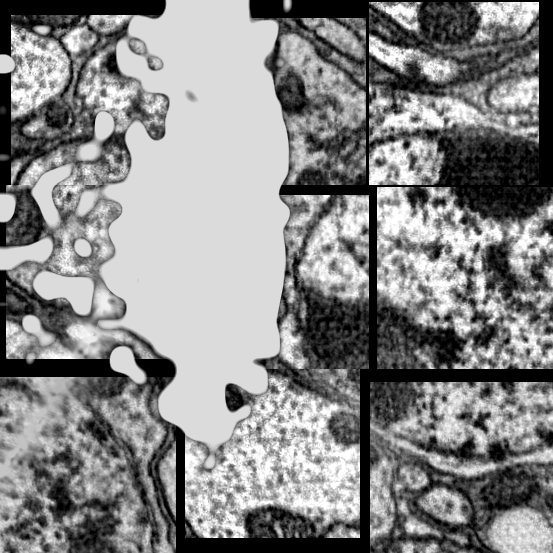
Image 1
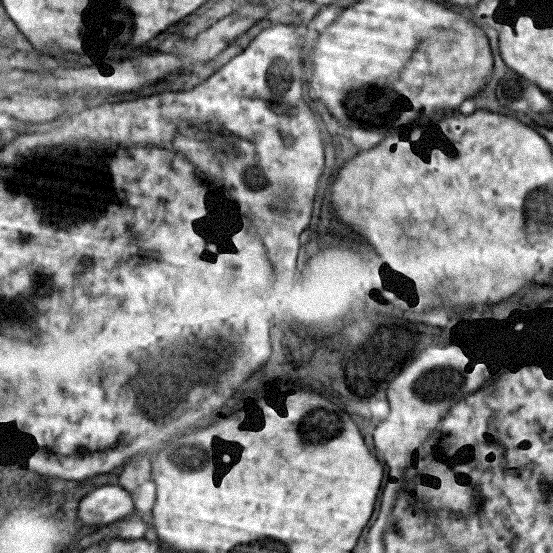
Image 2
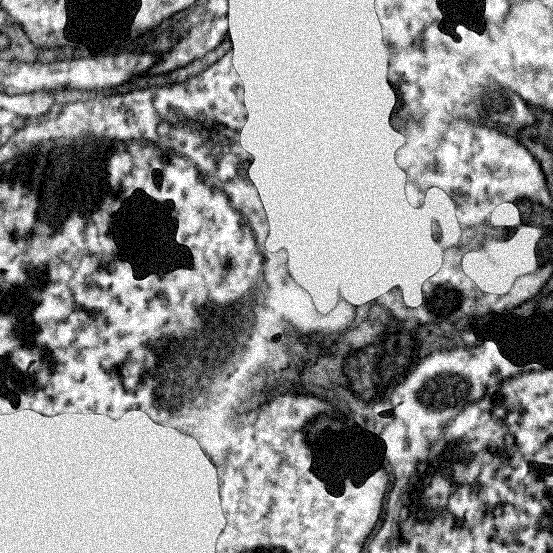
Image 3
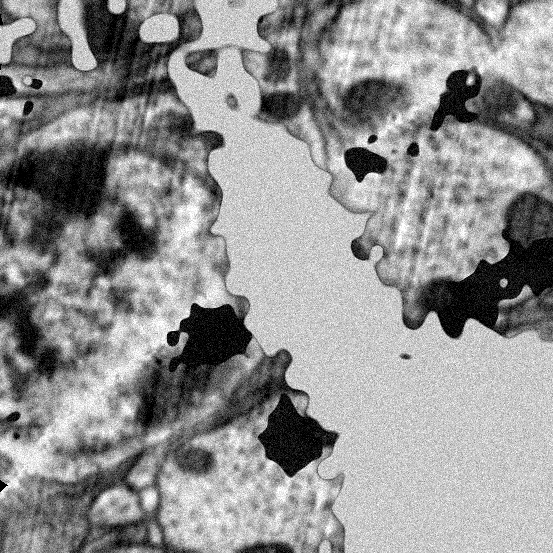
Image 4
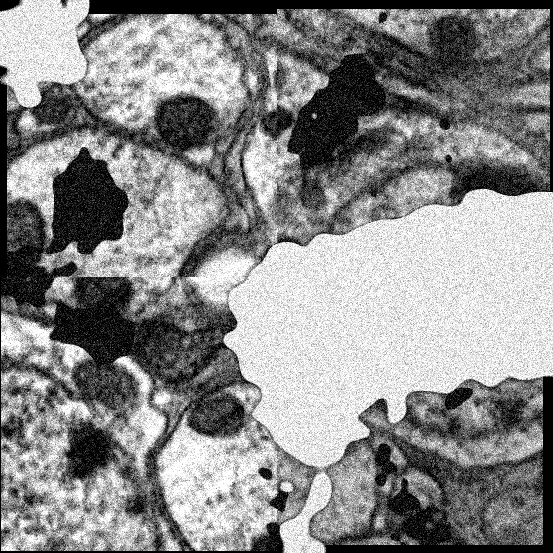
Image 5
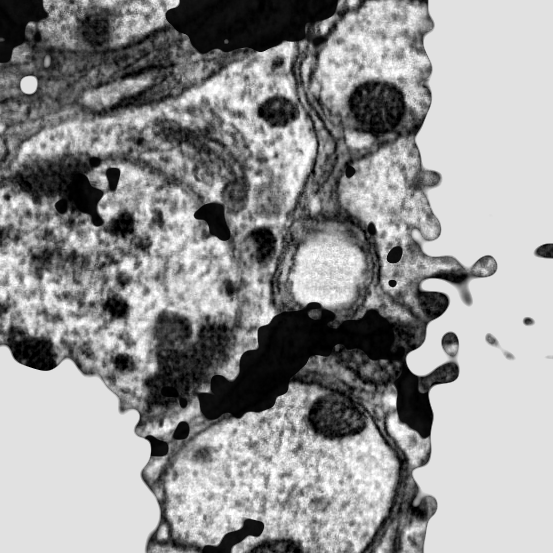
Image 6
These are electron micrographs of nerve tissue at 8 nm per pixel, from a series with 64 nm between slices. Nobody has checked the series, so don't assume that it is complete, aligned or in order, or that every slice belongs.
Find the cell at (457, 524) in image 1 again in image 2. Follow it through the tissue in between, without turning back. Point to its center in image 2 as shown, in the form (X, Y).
(100, 507)

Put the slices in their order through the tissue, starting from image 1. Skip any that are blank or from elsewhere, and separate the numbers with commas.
1, 2, 3, 4, 5, 6

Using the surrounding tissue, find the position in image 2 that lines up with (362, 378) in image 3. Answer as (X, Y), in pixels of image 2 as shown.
(357, 371)

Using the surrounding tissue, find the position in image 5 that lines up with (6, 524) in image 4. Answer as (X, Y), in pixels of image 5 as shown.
(527, 511)

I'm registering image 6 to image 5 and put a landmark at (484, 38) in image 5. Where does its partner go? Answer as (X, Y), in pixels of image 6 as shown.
(64, 29)

